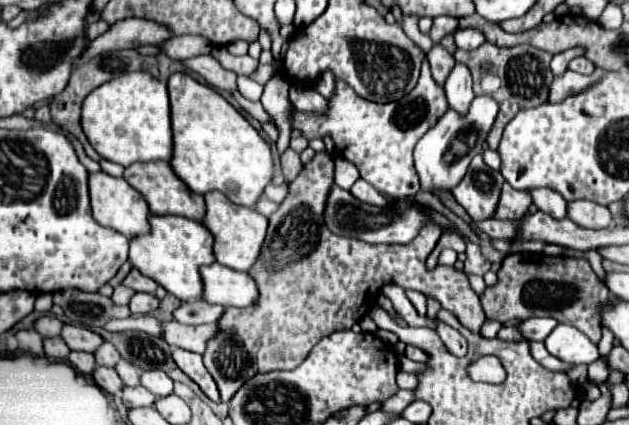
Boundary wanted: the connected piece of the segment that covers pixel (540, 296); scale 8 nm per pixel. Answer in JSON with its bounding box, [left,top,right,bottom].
[480,252,608,344]

